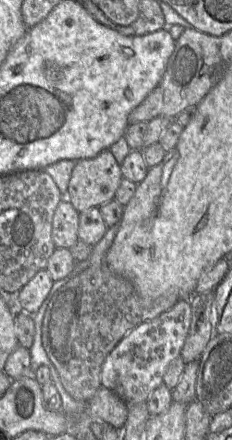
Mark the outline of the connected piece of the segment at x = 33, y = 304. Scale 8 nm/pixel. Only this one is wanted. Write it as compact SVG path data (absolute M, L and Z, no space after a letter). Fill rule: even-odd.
M46 269L38 271L16 294L16 308L35 314L49 294L53 282Z

